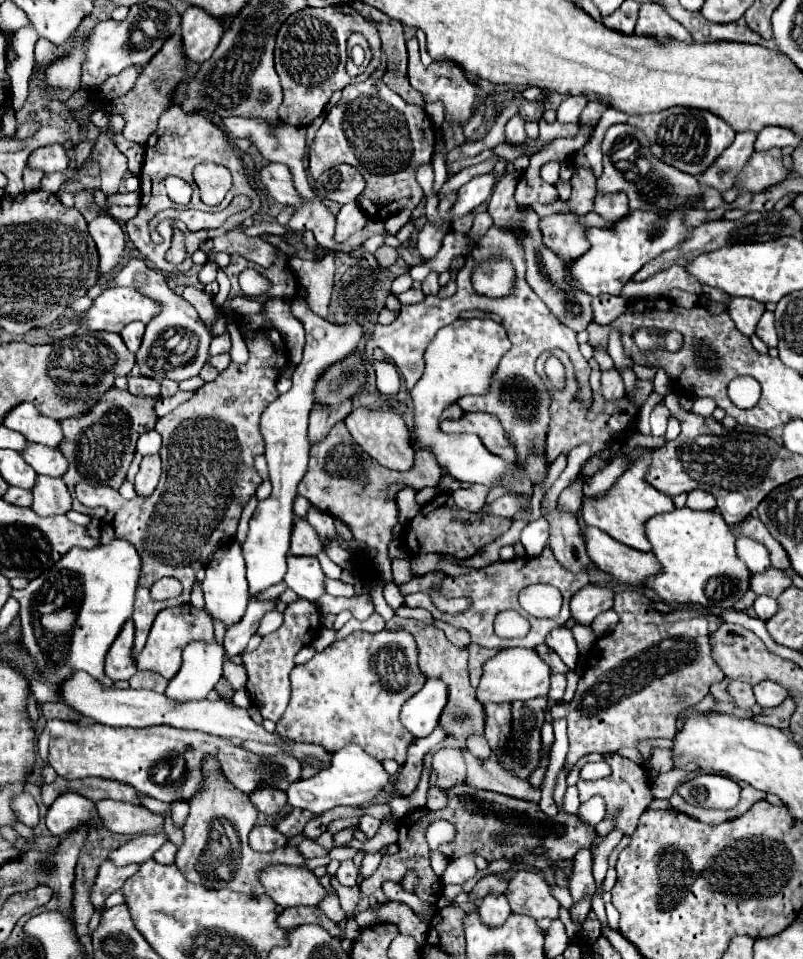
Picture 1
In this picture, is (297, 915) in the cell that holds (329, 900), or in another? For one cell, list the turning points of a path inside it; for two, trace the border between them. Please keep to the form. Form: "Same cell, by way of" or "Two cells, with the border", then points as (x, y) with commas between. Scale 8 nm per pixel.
Two cells, with the border (318, 906), (320, 910), (322, 910), (322, 912), (324, 912), (324, 914), (326, 914), (333, 922), (341, 924)

